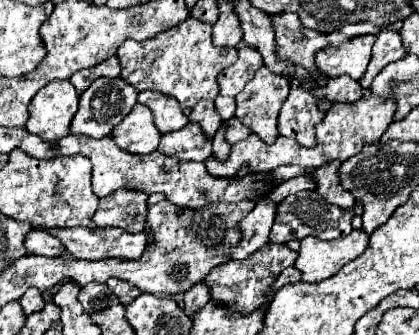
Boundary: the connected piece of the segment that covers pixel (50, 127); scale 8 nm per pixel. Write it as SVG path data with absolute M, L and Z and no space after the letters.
M53 80L45 84L31 100L29 104L29 120L27 120L27 130L31 134L39 134L43 140L59 140L61 136L69 134L69 124L77 112L79 96L69 80Z

